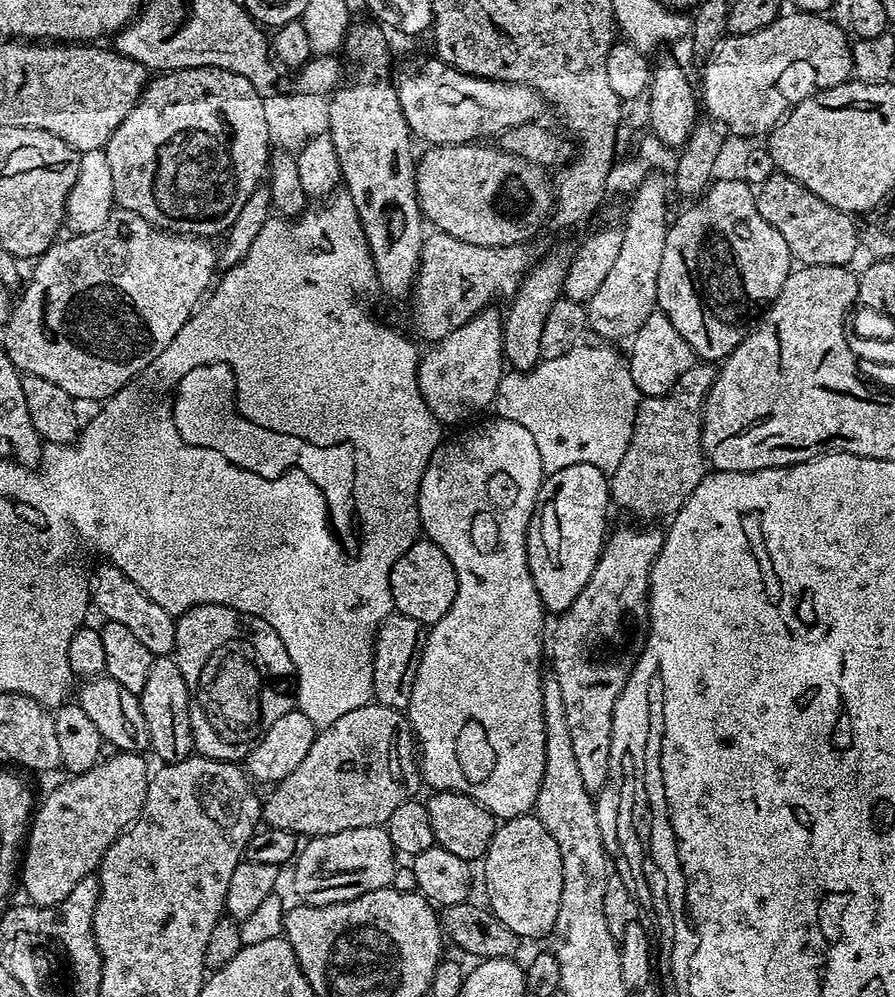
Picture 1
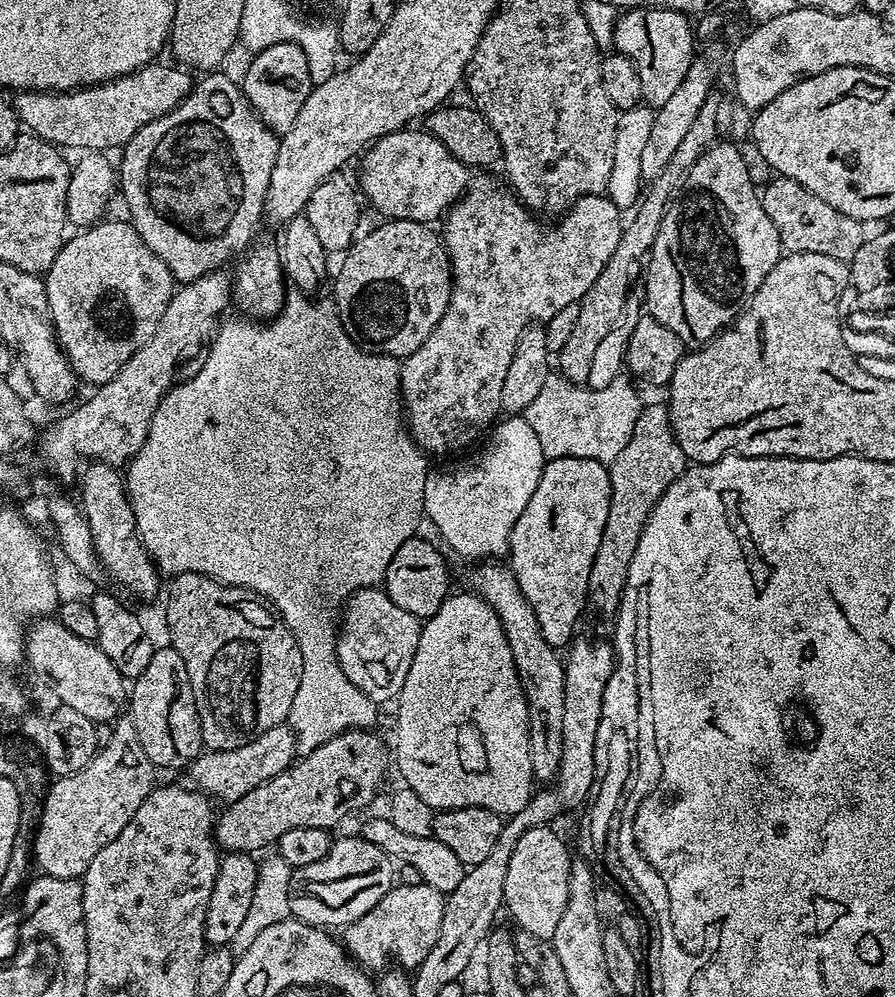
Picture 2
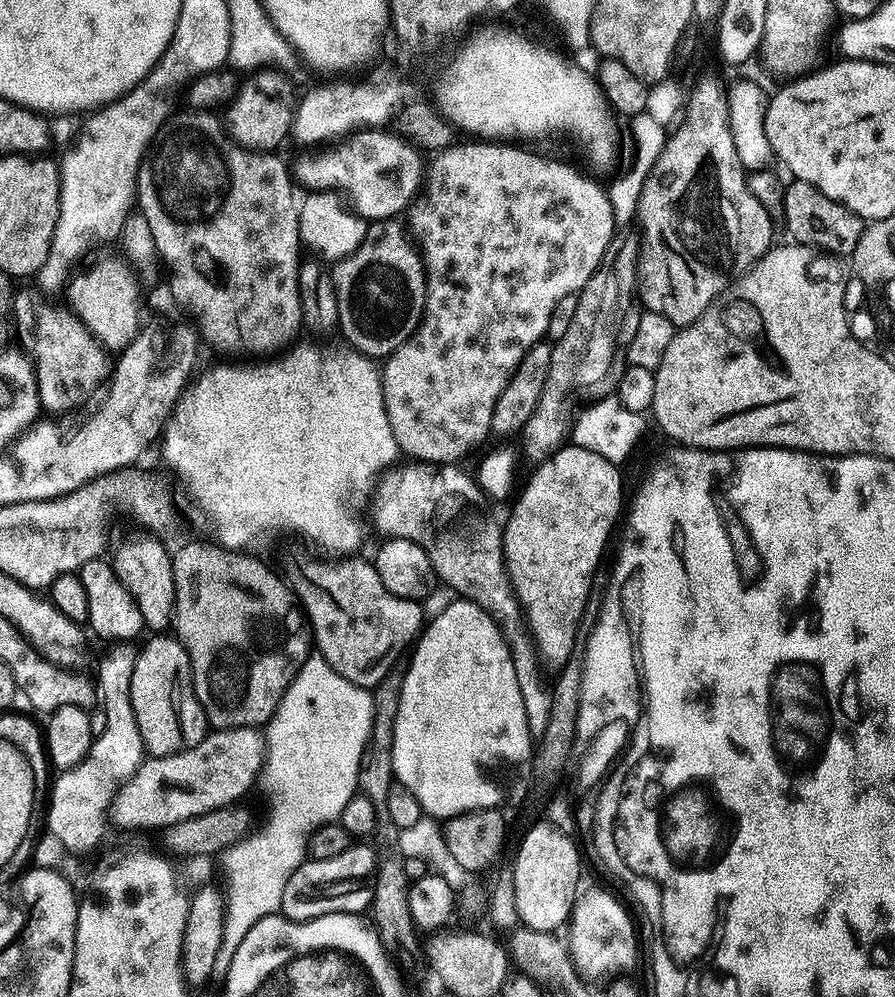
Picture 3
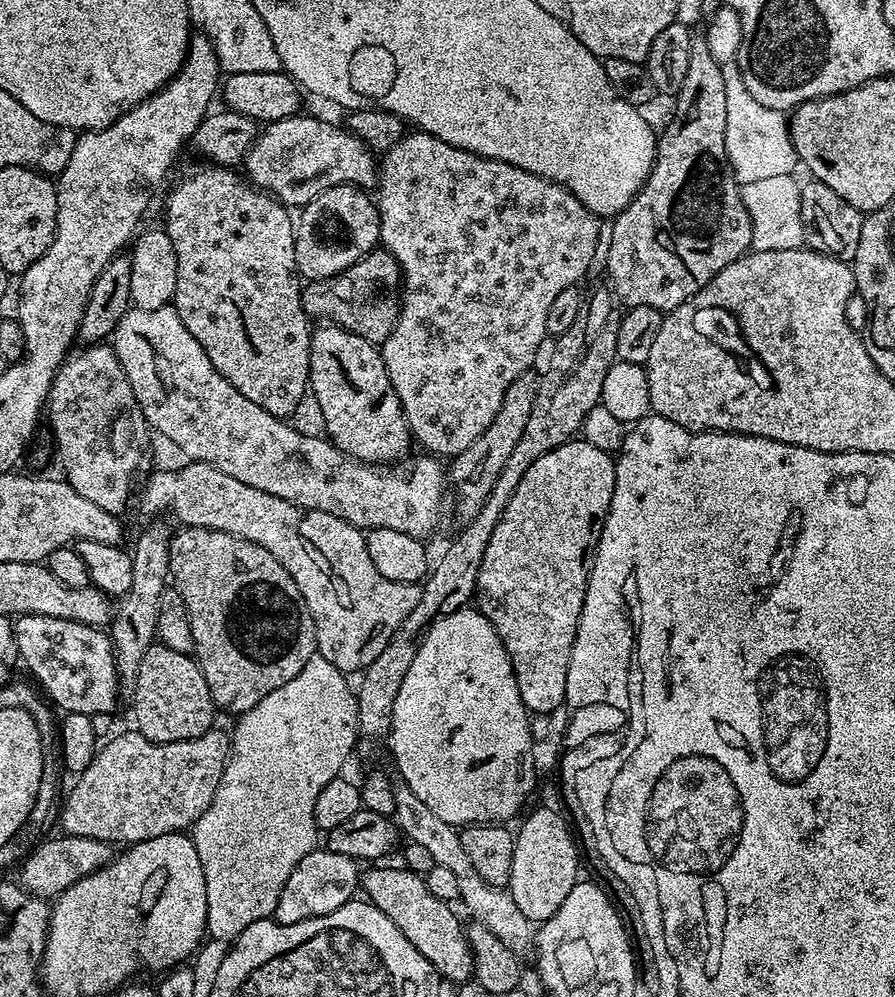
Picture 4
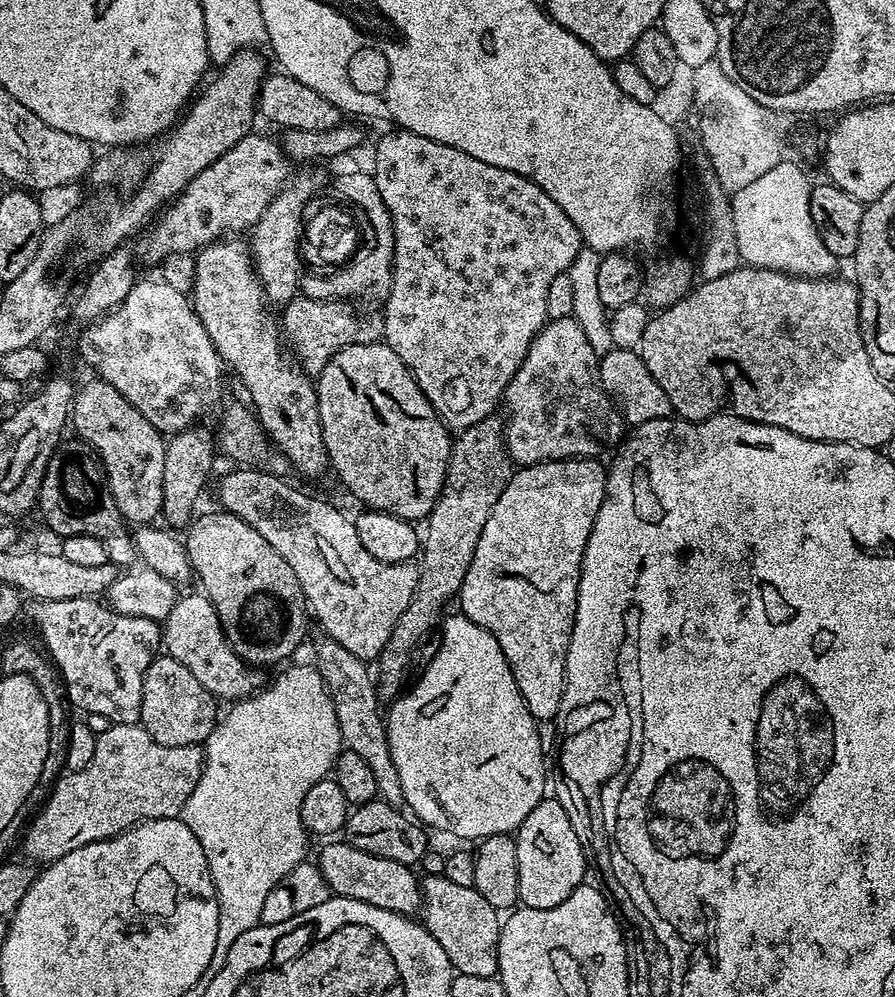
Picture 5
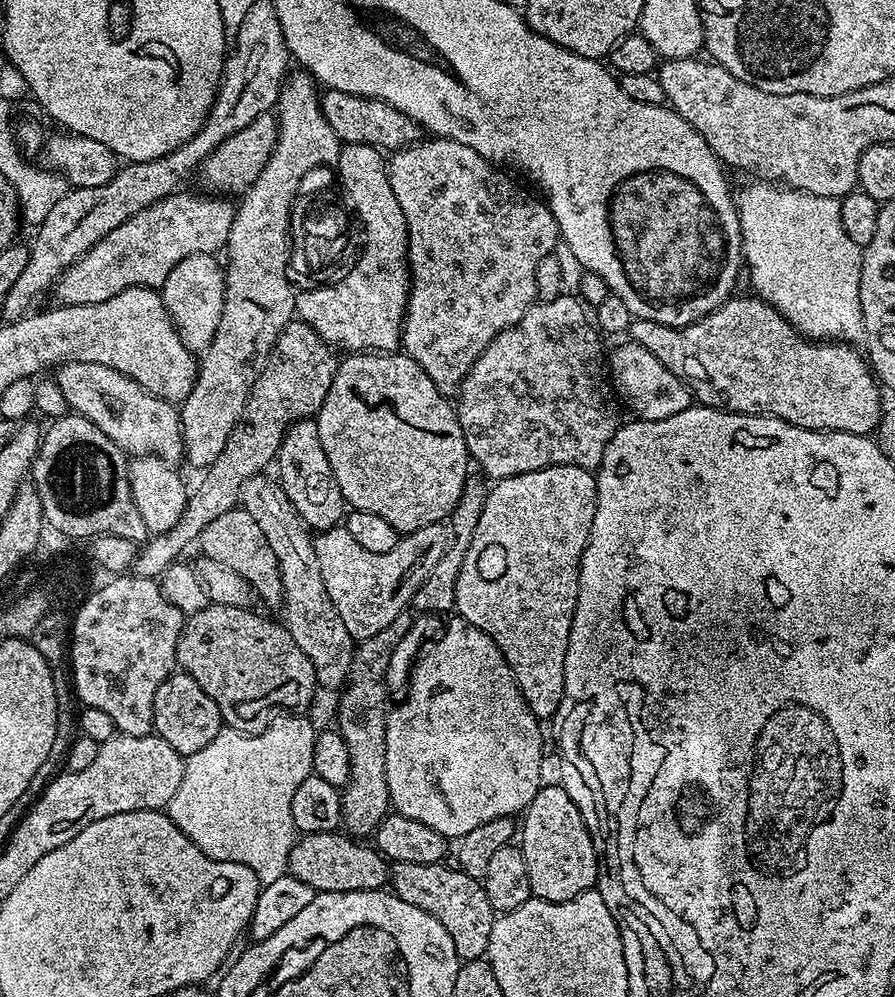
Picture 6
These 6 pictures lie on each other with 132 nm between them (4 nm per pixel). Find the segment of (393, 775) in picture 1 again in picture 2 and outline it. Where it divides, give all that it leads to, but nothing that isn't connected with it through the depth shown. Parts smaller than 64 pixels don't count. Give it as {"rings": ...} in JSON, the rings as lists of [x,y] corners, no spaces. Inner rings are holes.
{"rings":[[[353,728],[350,732],[343,732],[330,738],[318,746],[313,752],[305,752],[287,768],[282,774],[262,782],[262,786],[254,786],[250,794],[242,794],[242,798],[231,801],[224,813],[217,815],[214,820],[214,835],[216,843],[225,853],[247,852],[249,854],[263,853],[264,847],[275,845],[286,830],[294,830],[294,826],[318,826],[329,830],[335,829],[335,824],[344,816],[344,807],[348,800],[356,796],[360,804],[368,804],[376,796],[384,775],[390,768],[390,748],[384,745],[380,736],[375,736],[375,731],[362,728]]]}

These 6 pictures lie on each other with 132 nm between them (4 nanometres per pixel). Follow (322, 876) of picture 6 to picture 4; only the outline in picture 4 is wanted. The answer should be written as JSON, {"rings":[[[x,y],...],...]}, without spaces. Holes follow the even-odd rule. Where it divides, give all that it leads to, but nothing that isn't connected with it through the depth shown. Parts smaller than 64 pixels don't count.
{"rings":[[[372,866],[369,867],[372,868],[369,872],[363,873],[362,892],[368,903],[373,904],[378,910],[382,910],[386,914],[386,918],[390,918],[394,922],[394,926],[398,926],[398,930],[402,930],[402,934],[406,934],[406,938],[410,938],[410,942],[414,942],[418,954],[425,956],[445,981],[469,981],[474,974],[471,945],[468,942],[465,925],[460,925],[459,918],[452,913],[453,905],[449,901],[434,898],[434,894],[430,894],[430,890],[426,886],[424,877],[419,876],[417,872],[409,872],[403,866],[380,867],[384,866]]]}

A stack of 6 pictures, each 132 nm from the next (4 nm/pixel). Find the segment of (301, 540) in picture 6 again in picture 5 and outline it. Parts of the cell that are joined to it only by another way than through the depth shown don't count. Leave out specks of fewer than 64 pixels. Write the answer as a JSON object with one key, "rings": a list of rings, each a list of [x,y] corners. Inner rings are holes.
{"rings":[[[324,638],[316,648],[315,667],[319,668],[324,684],[328,687],[330,698],[334,702],[334,714],[338,714],[340,739],[349,752],[362,757],[366,766],[374,773],[374,782],[379,799],[398,809],[405,807],[402,794],[402,782],[398,778],[398,769],[390,758],[388,745],[388,725],[385,713],[380,712],[382,701],[374,683],[373,673],[365,661],[358,659],[350,650],[338,646],[338,642]],[[369,672],[369,673],[368,673]]]}

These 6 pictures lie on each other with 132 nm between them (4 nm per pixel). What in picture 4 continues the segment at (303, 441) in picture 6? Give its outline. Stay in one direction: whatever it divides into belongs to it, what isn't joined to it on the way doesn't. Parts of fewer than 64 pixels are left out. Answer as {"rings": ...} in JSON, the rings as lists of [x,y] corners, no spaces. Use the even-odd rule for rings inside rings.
{"rings":[[[204,166],[208,168],[200,168],[197,172],[192,172],[189,176],[184,176],[172,188],[172,193],[168,196],[168,205],[164,208],[164,223],[162,228],[167,232],[171,242],[173,242],[174,254],[177,255],[177,288],[176,292],[171,296],[171,303],[174,305],[176,312],[182,318],[182,322],[186,326],[186,330],[190,330],[190,334],[194,334],[194,338],[198,338],[198,342],[202,346],[202,350],[206,350],[206,354],[210,358],[210,362],[218,370],[218,374],[222,378],[226,378],[230,382],[230,386],[234,386],[246,398],[250,398],[250,402],[254,402],[258,406],[262,406],[262,410],[266,410],[270,414],[279,416],[281,418],[288,418],[288,415],[303,402],[304,396],[306,400],[306,393],[309,391],[310,385],[308,383],[308,367],[310,366],[310,342],[312,341],[313,329],[308,328],[310,325],[310,318],[305,314],[304,307],[302,306],[302,298],[300,297],[300,289],[302,281],[296,271],[296,263],[294,262],[294,242],[296,241],[296,230],[294,227],[294,216],[292,216],[287,207],[281,204],[275,196],[269,196],[268,193],[260,191],[259,188],[253,186],[239,171],[233,170],[228,166]]]}

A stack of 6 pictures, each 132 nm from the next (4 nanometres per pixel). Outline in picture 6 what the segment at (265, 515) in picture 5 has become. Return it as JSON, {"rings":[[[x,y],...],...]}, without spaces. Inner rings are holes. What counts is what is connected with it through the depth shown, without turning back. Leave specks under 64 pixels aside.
{"rings":[[[443,523],[431,524],[422,526],[422,530],[401,535],[394,550],[386,550],[386,554],[370,554],[370,550],[358,546],[358,542],[350,538],[350,534],[343,526],[331,528],[315,537],[318,570],[322,570],[322,582],[326,582],[326,594],[330,602],[334,602],[334,610],[338,610],[338,618],[342,618],[353,641],[374,638],[378,630],[390,626],[390,622],[394,622],[394,618],[398,618],[411,605],[414,594],[426,582],[426,574],[434,570],[438,558],[442,558],[442,554],[448,548],[449,539],[449,529]]]}

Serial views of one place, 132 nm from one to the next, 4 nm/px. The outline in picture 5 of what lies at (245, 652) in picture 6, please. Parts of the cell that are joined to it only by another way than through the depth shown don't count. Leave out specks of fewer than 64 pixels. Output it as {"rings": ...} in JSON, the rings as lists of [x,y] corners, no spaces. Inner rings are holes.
{"rings":[[[203,594],[181,595],[177,599],[174,610],[170,610],[170,614],[162,622],[162,648],[167,655],[182,662],[182,666],[186,666],[186,670],[190,670],[190,674],[194,674],[194,678],[198,678],[198,682],[206,686],[211,696],[221,701],[239,702],[253,695],[265,683],[264,676],[260,673],[263,671],[246,664],[230,646],[224,627],[220,624],[220,615]]]}

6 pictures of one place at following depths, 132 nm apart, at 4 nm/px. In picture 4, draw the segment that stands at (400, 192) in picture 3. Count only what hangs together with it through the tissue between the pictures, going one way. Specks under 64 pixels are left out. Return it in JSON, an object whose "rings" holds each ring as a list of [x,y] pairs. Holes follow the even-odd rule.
{"rings":[[[297,114],[263,125],[242,161],[243,171],[250,177],[251,183],[269,196],[275,196],[285,206],[309,204],[318,198],[318,194],[330,190],[330,186],[357,184],[365,190],[375,189],[378,184],[378,160],[364,141],[347,127],[340,125],[339,128],[328,120],[304,115]]]}

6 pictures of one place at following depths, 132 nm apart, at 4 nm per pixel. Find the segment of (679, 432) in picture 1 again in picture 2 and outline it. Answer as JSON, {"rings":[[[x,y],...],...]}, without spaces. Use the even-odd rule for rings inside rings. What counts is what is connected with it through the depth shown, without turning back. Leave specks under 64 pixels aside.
{"rings":[[[663,403],[641,407],[630,442],[626,442],[618,458],[607,465],[610,514],[606,514],[606,530],[602,530],[602,542],[598,542],[598,554],[594,554],[588,583],[590,612],[598,619],[615,621],[626,578],[630,574],[630,561],[634,558],[634,550],[638,550],[638,538],[642,538],[642,530],[654,506],[676,477],[682,475],[685,467],[684,451],[676,441],[667,407]]]}

